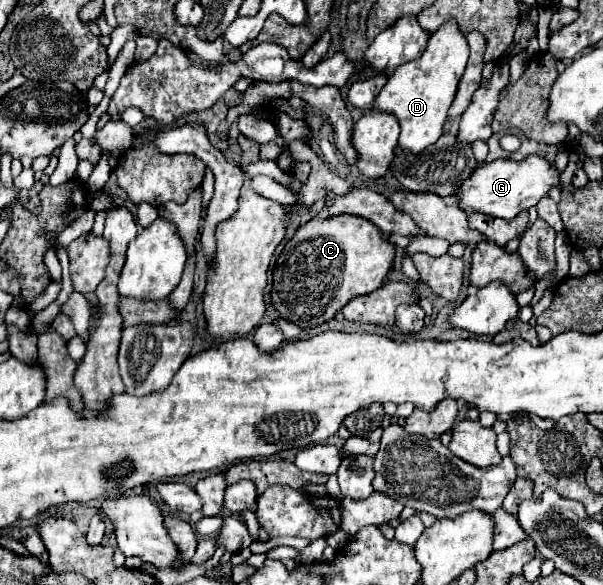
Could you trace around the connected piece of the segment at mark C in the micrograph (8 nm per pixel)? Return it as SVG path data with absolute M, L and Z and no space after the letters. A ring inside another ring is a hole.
M341 214L333 218L311 218L285 244L273 268L271 306L299 328L321 326L355 296L369 294L383 284L395 258L395 246L383 240L381 230L369 220Z

